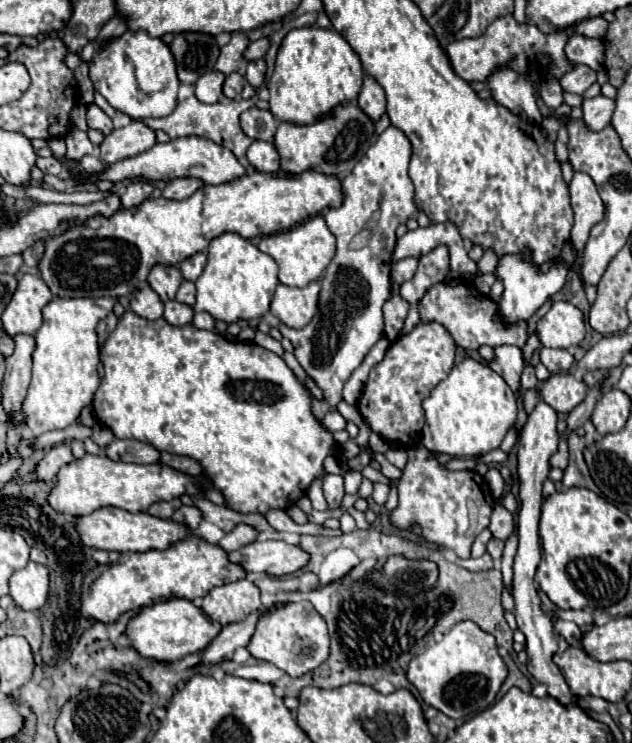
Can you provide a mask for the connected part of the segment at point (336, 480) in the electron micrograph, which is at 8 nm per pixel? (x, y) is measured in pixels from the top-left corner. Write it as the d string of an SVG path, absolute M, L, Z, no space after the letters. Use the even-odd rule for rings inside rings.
M324 474L324 498L330 508L338 508L344 498L344 480L336 474Z

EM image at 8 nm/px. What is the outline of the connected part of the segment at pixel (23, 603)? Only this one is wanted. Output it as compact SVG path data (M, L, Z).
M30 562L10 578L10 596L22 610L38 610L48 598L48 568Z

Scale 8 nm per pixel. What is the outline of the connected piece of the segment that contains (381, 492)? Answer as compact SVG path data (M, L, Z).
M376 482L376 484L374 484L374 494L372 494L374 502L376 502L378 506L384 506L384 502L386 502L386 498L388 498L388 492L390 492L390 486L388 486L388 484Z

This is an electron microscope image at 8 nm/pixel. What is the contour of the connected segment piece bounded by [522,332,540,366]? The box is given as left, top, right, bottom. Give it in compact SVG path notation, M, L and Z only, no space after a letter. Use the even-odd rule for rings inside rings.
M532 332L532 334L528 336L528 340L526 340L526 346L524 346L524 350L522 350L522 354L524 354L524 364L526 364L526 366L530 364L532 352L534 352L538 346L540 346L540 340L538 340L536 332Z

